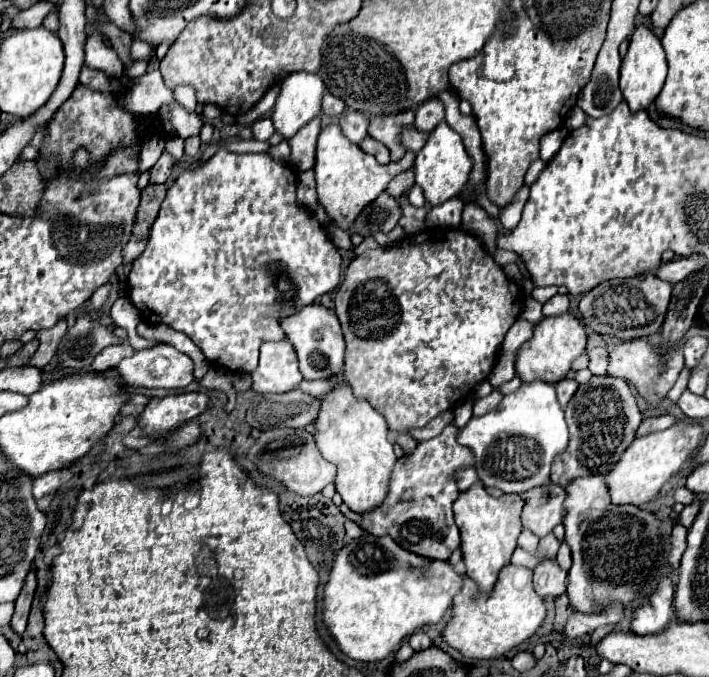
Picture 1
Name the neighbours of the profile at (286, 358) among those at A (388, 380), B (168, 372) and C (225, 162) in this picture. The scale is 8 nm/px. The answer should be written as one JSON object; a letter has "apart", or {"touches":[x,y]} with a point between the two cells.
{"A":"apart","B":"apart","C":{"touches":[259,349]}}

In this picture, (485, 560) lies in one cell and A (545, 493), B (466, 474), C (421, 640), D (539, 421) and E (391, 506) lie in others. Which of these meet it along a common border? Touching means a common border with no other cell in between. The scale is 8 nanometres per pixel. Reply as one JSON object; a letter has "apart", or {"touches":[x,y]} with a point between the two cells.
{"A":{"touches":[521,512]},"B":{"touches":[469,486]},"C":"apart","D":{"touches":[512,493]},"E":{"touches":[455,521]}}

